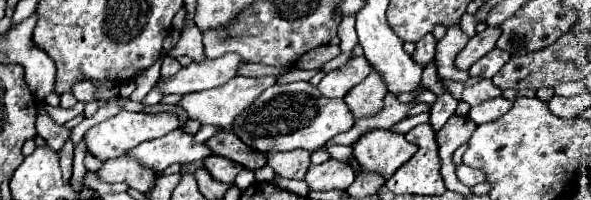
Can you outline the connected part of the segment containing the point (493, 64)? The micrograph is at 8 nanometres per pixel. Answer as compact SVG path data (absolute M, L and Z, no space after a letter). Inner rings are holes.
M494 48L494 50L490 50L482 60L478 60L478 62L474 62L472 66L470 66L470 76L482 76L482 78L492 78L506 62L510 60L510 54L506 54L506 52L502 52L500 48Z

